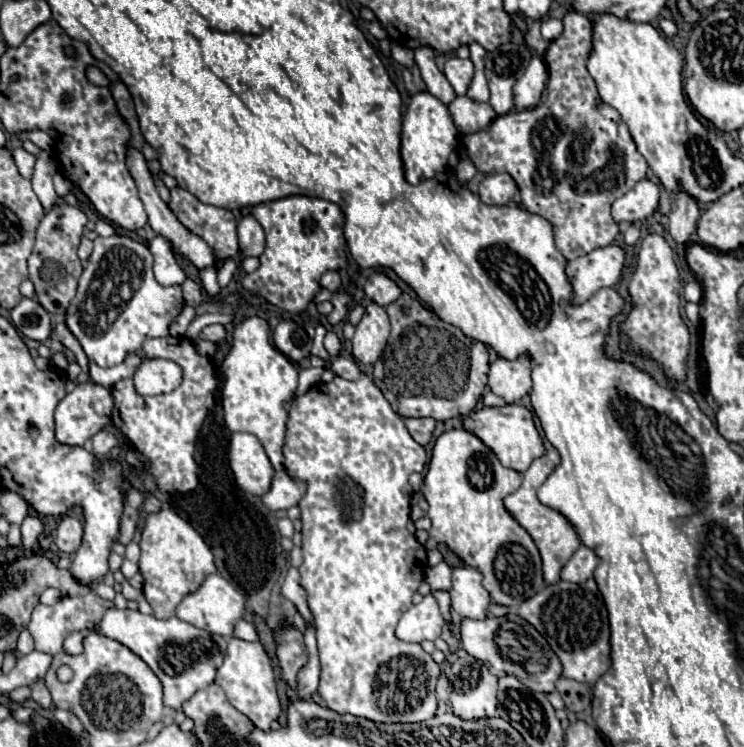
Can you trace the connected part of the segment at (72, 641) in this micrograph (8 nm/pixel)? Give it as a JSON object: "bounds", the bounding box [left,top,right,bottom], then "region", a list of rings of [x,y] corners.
{"bounds":[64,631,88,655],"region":[[[78,631],[78,633],[72,633],[72,635],[68,635],[68,639],[64,641],[64,647],[66,647],[66,651],[70,653],[70,655],[78,655],[78,653],[82,653],[82,639],[84,639],[84,635],[86,635],[88,631]]]}

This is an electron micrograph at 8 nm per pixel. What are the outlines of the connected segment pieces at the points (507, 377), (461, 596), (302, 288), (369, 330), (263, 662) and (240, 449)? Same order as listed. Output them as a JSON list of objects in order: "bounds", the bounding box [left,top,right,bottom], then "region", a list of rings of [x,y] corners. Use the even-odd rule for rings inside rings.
[{"bounds":[488,355,532,403],"region":[[[520,355],[514,361],[498,357],[490,365],[488,385],[496,395],[504,397],[506,403],[518,403],[532,389],[530,373],[532,373],[532,367],[526,355]]]},{"bounds":[452,567,492,619],"region":[[[458,567],[452,571],[452,609],[468,619],[484,619],[488,605],[492,603],[490,593],[480,585],[480,571],[472,567]]]},{"bounds":[244,197,348,313],"region":[[[284,197],[256,205],[252,215],[266,231],[266,251],[260,255],[260,267],[244,277],[244,289],[290,313],[304,311],[322,289],[320,277],[328,269],[340,271],[348,267],[342,209],[326,199]]]},{"bounds":[352,303,390,363],"region":[[[368,303],[366,313],[362,321],[356,325],[356,333],[352,337],[354,357],[360,363],[374,363],[380,353],[384,351],[384,345],[390,335],[390,321],[384,307],[376,303]]]},{"bounds":[216,637,282,731],"region":[[[232,637],[228,641],[228,649],[224,655],[224,663],[218,669],[216,683],[224,689],[228,701],[244,715],[250,717],[250,721],[262,729],[270,731],[270,723],[276,721],[282,713],[278,693],[276,693],[276,679],[270,665],[270,659],[262,647],[262,643],[248,643],[238,637]]]},{"bounds":[228,433,274,495],"region":[[[234,433],[230,439],[228,459],[240,489],[252,495],[264,495],[270,489],[274,469],[264,447],[254,435]]]}]

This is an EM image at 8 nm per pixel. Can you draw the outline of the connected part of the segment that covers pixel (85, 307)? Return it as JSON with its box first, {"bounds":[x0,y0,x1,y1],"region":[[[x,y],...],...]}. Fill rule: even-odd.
{"bounds":[66,235,182,367],"region":[[[112,235],[94,239],[94,251],[80,277],[76,297],[66,311],[66,325],[80,341],[88,359],[100,367],[120,365],[128,353],[144,355],[142,343],[150,337],[168,337],[170,323],[182,311],[180,285],[160,285],[154,279],[152,265],[150,249],[130,237]]]}

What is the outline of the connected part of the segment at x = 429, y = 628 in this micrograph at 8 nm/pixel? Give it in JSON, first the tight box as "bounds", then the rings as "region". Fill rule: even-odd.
{"bounds":[396,593,444,643],"region":[[[428,593],[418,605],[412,605],[396,627],[396,637],[410,643],[422,643],[424,639],[434,641],[442,631],[444,619],[438,609],[438,601]]]}

